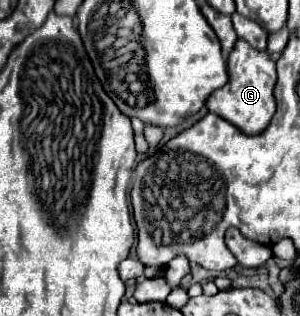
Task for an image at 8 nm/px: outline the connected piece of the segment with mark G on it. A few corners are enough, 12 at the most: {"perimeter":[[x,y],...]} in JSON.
{"perimeter":[[238,39],[208,111],[248,135],[276,111],[276,63]]}

